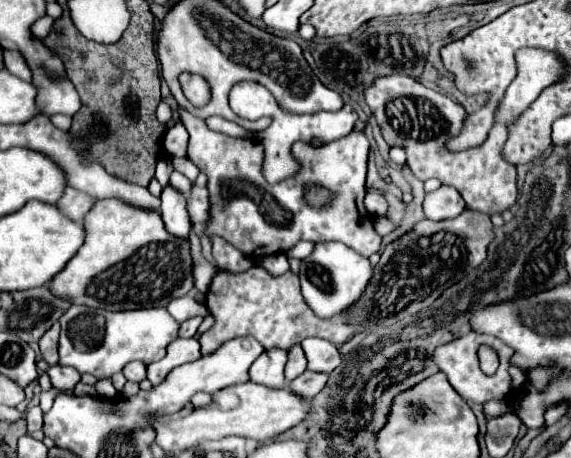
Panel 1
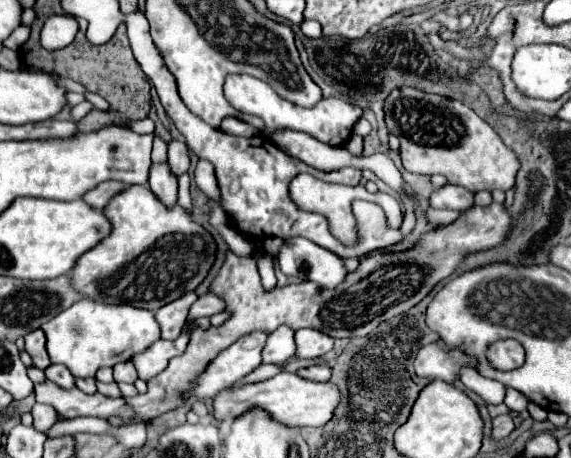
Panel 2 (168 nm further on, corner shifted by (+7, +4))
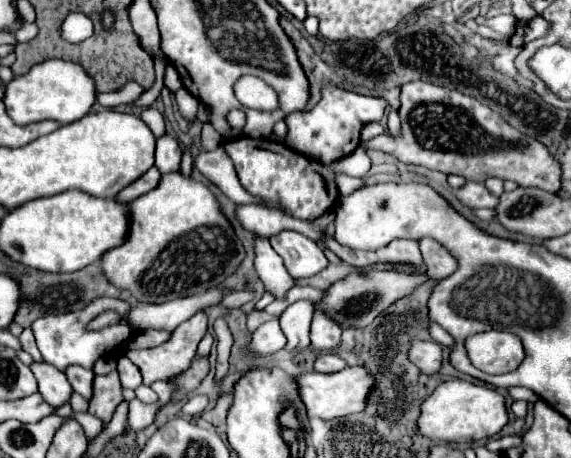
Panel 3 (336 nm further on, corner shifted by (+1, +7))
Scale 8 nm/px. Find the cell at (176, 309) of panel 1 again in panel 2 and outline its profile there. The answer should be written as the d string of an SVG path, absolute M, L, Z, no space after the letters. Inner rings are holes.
M208 293L204 297L200 297L192 307L190 307L190 319L198 319L198 317L212 317L216 313L222 313L224 311L224 301L214 295L214 293Z

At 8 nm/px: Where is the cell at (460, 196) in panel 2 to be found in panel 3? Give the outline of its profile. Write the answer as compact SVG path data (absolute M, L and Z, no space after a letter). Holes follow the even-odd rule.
M466 182L456 190L456 198L468 208L496 208L498 204L498 198L492 196L480 182Z

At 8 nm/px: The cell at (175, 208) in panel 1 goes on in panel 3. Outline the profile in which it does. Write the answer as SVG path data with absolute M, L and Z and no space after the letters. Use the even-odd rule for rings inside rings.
M164 134L162 138L156 140L156 168L166 174L166 172L178 172L180 170L180 158L182 150L178 146L178 140L170 134Z

